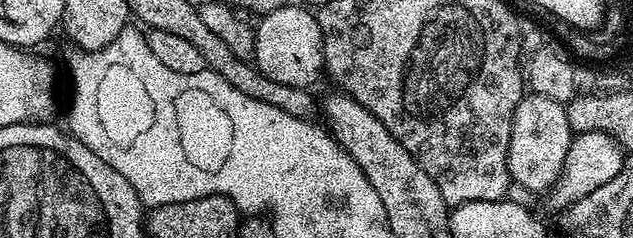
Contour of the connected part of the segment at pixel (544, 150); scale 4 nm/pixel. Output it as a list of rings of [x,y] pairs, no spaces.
[[[534,92],[524,93],[511,117],[507,163],[512,183],[516,187],[524,186],[527,190],[550,191],[561,176],[565,156],[569,156],[572,137],[573,131],[564,103],[549,100],[549,96],[541,96]]]

